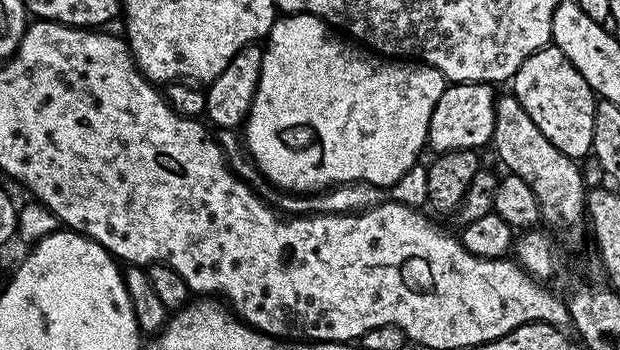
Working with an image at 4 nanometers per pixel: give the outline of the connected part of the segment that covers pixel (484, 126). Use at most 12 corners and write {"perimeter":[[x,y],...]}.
{"perimeter":[[448,83],[433,106],[435,154],[483,150],[495,133],[496,89]]}

